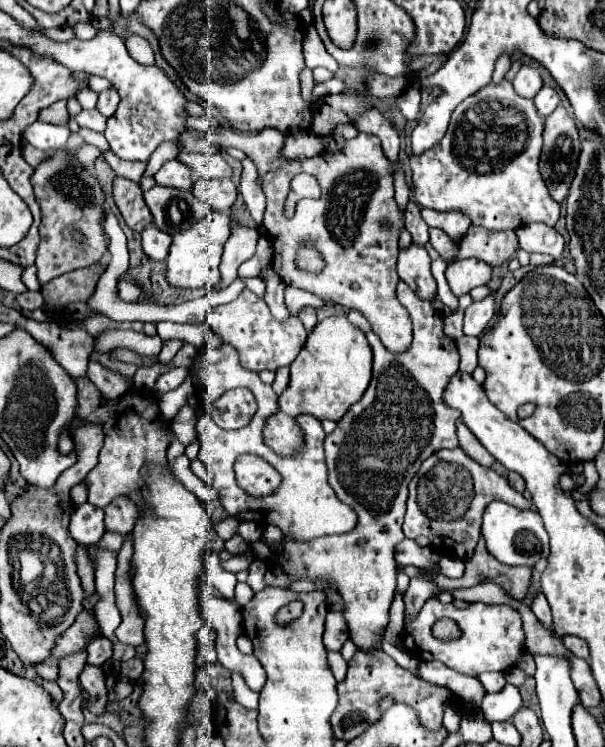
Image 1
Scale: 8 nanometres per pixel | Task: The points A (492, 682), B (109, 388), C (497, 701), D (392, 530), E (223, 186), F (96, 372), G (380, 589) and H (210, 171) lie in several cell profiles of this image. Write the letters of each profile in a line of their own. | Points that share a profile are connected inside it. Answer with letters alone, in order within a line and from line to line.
A
B F
C
D G
E
H

